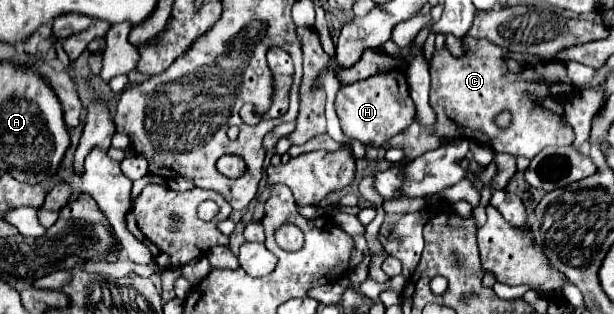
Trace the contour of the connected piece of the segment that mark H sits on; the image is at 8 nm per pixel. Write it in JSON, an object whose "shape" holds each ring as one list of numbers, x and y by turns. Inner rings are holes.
{"shape":[[392,70,340,88,336,94,336,114,346,136,370,146,382,146,388,138,414,122,414,102,410,102,406,76,400,70]]}

